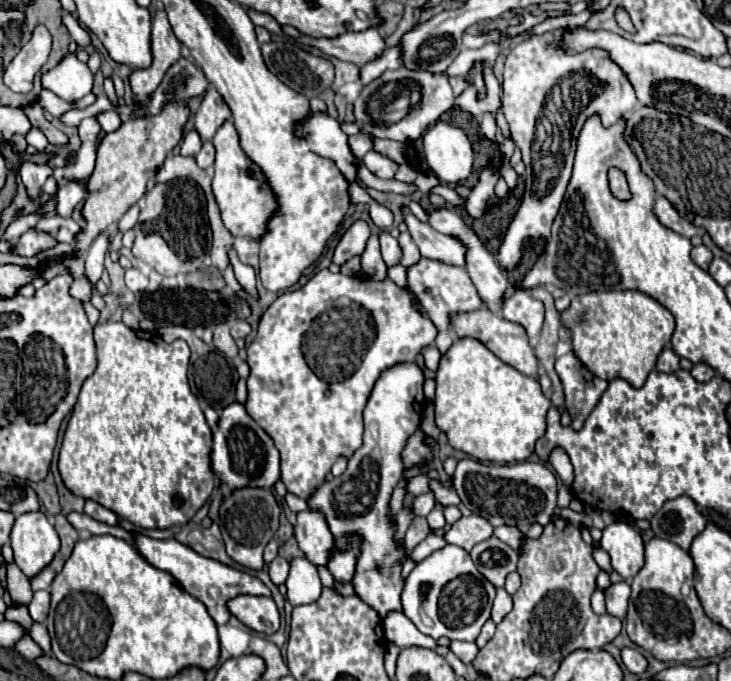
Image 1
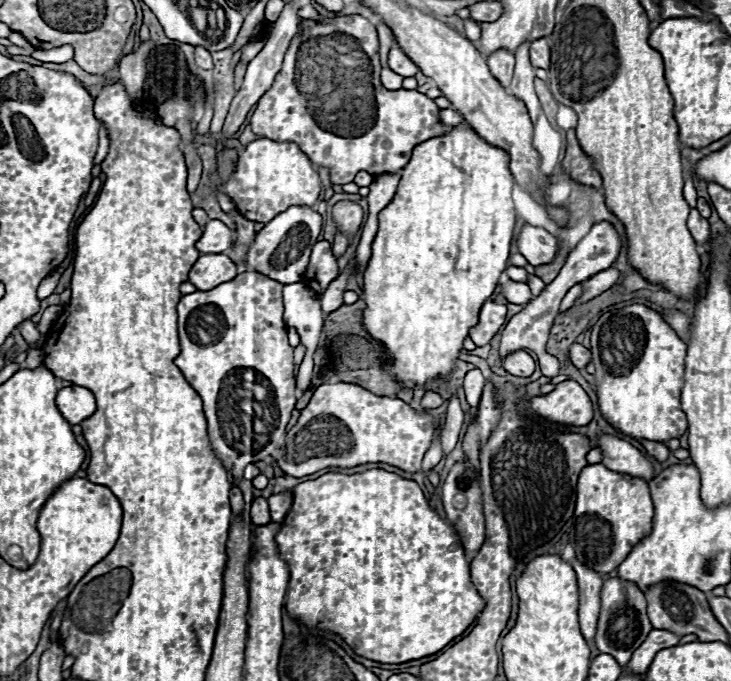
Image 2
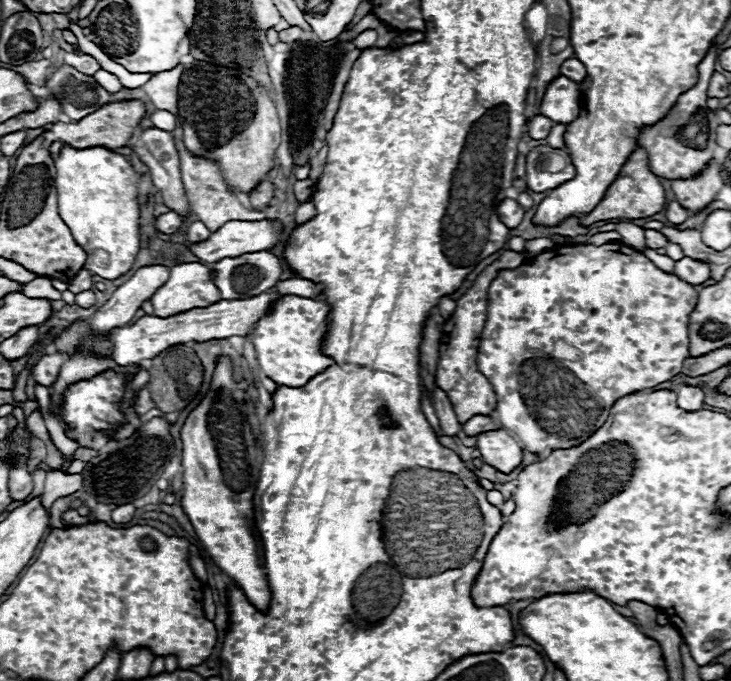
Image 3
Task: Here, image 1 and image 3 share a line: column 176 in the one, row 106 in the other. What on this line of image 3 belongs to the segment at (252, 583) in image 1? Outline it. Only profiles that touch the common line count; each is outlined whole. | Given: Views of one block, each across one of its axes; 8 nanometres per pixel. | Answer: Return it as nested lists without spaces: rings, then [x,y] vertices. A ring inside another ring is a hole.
[[[566,76],[556,78],[540,106],[540,114],[556,124],[570,124],[580,114],[580,86]]]

